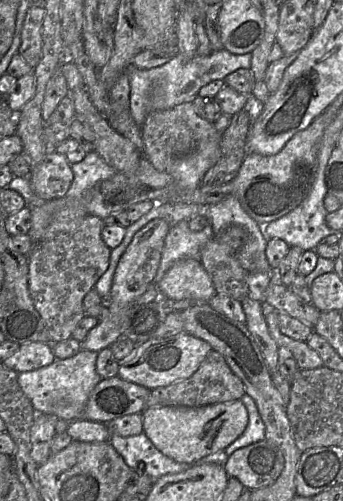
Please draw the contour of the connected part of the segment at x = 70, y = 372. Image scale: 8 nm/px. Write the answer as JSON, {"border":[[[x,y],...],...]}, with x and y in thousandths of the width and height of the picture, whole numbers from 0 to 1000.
{"border":[[[236,697],[216,711],[187,717],[160,717],[146,729],[131,733],[52,745],[52,766],[70,786],[90,800],[105,822],[111,826],[125,824],[160,828],[172,836],[163,848],[163,866],[192,860],[198,844],[210,838],[239,834],[254,798],[265,782],[297,758],[280,739],[283,713],[286,703]]]}

